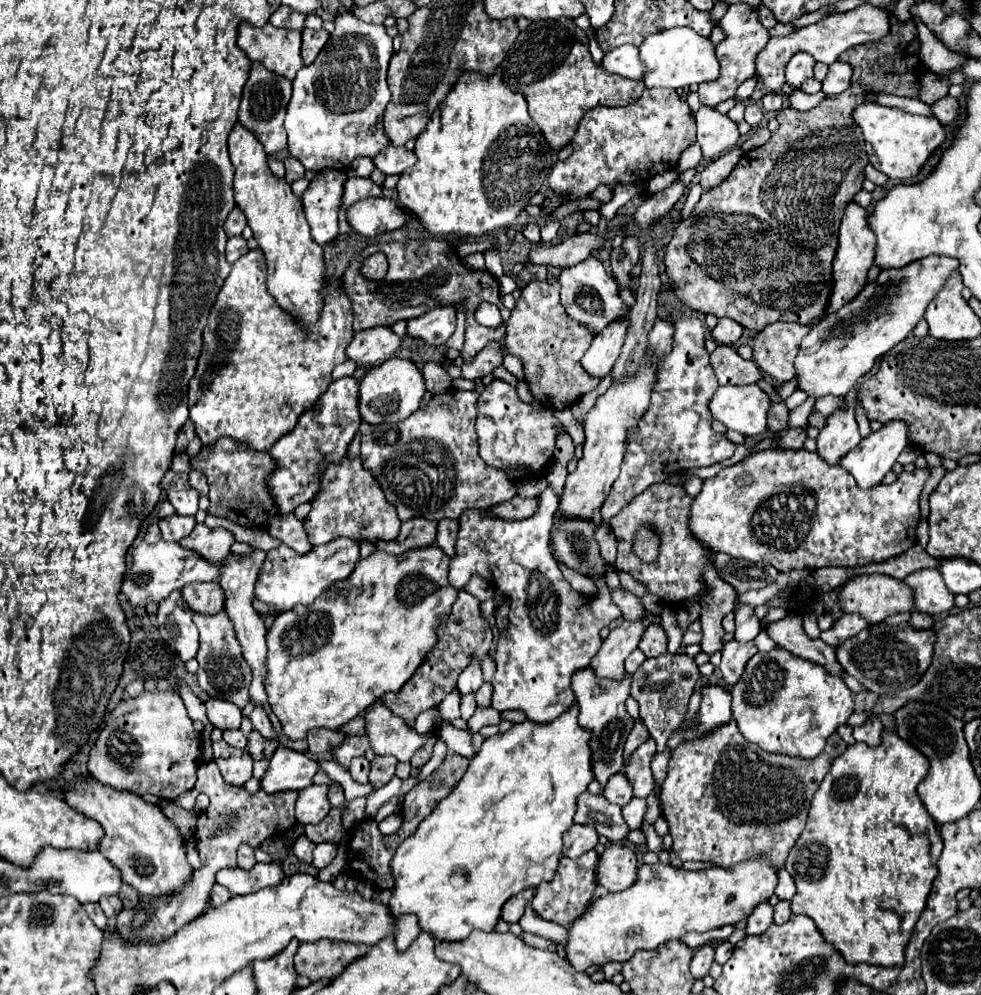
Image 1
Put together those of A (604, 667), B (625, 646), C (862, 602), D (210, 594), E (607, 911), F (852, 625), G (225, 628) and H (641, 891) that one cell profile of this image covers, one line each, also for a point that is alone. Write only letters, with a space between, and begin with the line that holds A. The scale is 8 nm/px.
A B
C
D
E H
F
G

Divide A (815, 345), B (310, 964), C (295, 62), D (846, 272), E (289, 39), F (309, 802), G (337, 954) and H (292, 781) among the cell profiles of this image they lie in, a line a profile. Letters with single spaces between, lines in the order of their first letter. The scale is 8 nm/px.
A
B G
C E
D
F
H

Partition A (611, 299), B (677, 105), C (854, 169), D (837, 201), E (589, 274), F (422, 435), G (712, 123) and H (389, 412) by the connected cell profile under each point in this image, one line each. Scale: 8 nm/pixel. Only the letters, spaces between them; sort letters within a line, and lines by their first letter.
A E
B
C D
F
G
H

